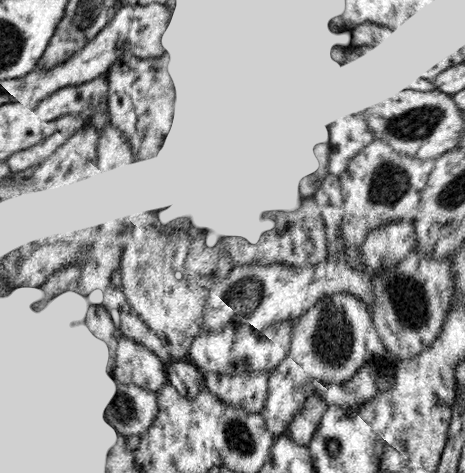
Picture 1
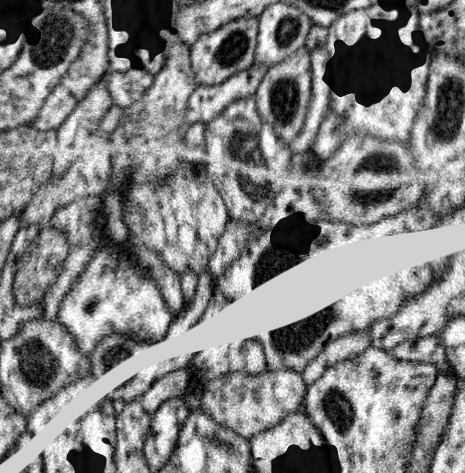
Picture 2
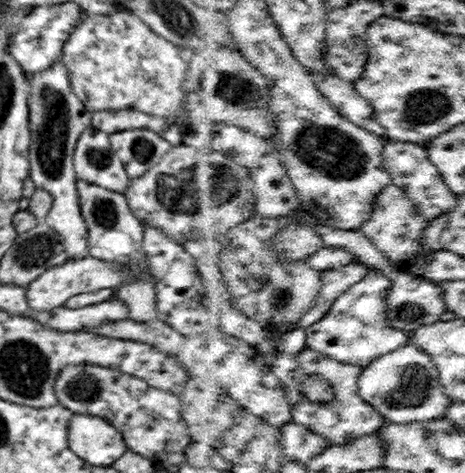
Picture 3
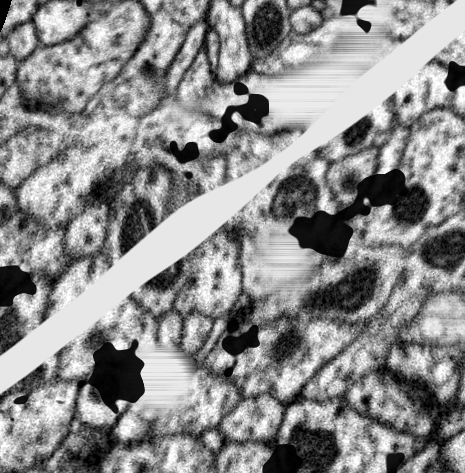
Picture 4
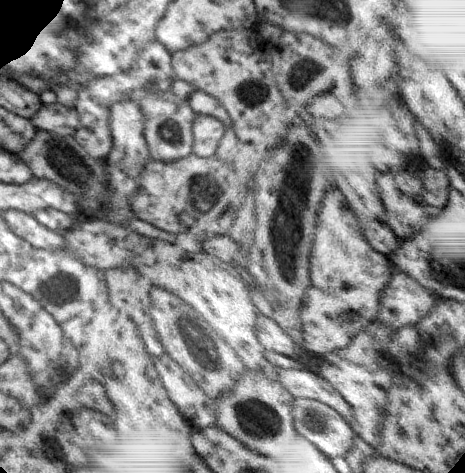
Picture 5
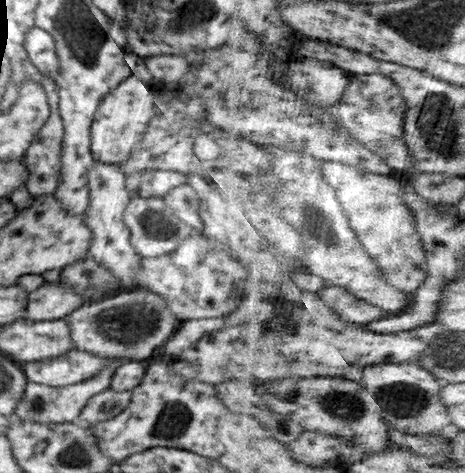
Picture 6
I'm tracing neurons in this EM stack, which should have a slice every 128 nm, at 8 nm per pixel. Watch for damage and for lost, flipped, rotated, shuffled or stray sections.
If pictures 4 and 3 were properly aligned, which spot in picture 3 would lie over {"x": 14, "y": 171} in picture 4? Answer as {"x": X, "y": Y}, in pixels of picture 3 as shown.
{"x": 261, "y": 447}

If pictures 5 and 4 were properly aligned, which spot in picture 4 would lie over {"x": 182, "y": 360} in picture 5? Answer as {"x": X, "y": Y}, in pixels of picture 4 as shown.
{"x": 106, "y": 218}

